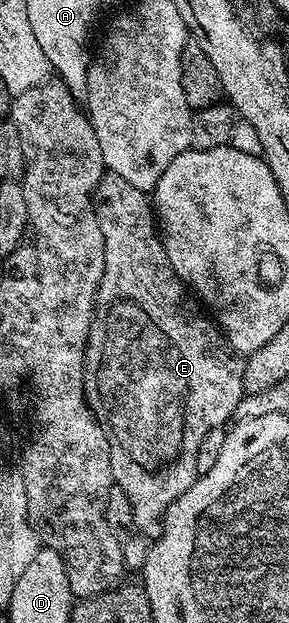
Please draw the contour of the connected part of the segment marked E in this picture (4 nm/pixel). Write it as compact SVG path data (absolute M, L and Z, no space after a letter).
M106 172L98 180L96 185L96 190L92 194L92 205L96 211L96 219L98 224L102 228L102 240L104 241L104 271L102 272L102 280L98 284L98 292L96 293L96 307L92 313L92 323L90 324L90 336L88 337L88 343L86 344L86 352L84 353L84 395L88 401L88 407L92 409L92 415L99 420L100 425L104 427L104 431L108 434L108 443L110 444L110 468L112 469L112 481L114 483L115 489L120 490L124 493L124 498L128 501L128 510L132 513L132 522L137 531L145 539L155 540L159 538L161 529L164 524L164 517L166 512L170 508L170 504L174 504L174 500L178 500L178 496L182 496L182 492L186 492L186 488L190 488L197 480L197 475L195 472L195 460L198 459L198 446L202 441L202 438L206 436L206 432L209 432L212 428L223 427L227 418L231 419L235 415L238 404L240 403L241 398L244 397L244 381L242 380L242 374L244 372L244 364L241 358L241 355L235 353L231 346L224 341L224 336L220 332L219 326L216 325L215 321L203 309L196 310L197 303L191 302L188 299L188 294L190 295L189 287L184 283L184 281L177 276L174 272L174 268L170 268L170 260L166 256L164 251L164 240L161 234L161 231L158 229L158 219L154 213L153 203L150 201L149 195L143 190L134 188L134 184L130 184L127 180L122 180L122 176L113 174L111 172Z

